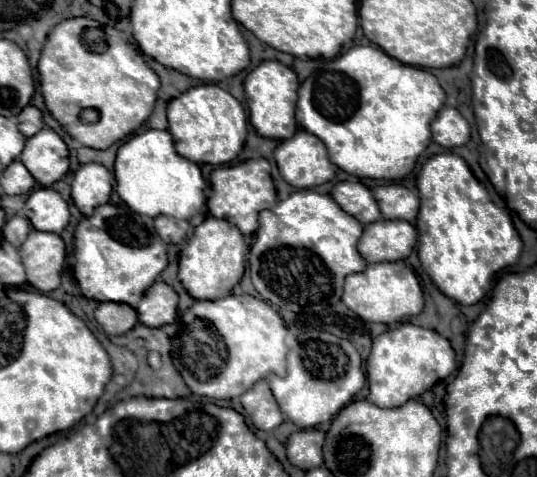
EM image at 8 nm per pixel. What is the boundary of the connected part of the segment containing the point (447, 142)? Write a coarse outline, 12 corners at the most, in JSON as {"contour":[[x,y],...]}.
{"contour":[[453,107],[431,123],[433,141],[447,149],[469,141],[469,123]]}

